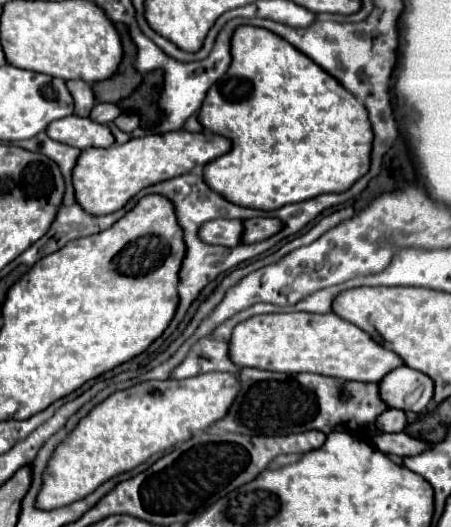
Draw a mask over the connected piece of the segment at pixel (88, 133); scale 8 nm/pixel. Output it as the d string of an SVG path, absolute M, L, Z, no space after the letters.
M77 115L63 117L59 121L53 121L45 133L59 141L67 143L77 149L89 149L89 147L111 147L113 135L107 125L95 123L91 119L81 119Z

